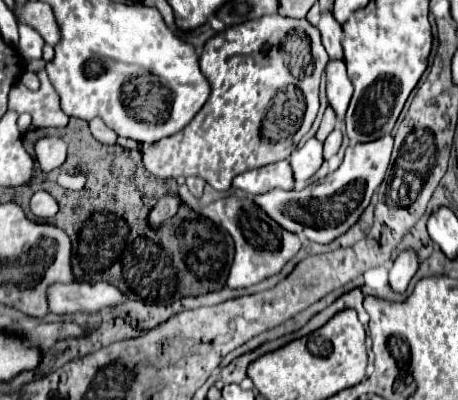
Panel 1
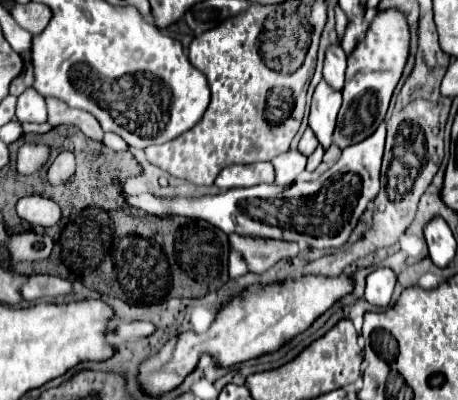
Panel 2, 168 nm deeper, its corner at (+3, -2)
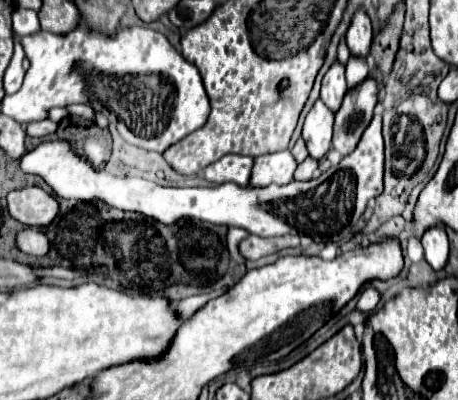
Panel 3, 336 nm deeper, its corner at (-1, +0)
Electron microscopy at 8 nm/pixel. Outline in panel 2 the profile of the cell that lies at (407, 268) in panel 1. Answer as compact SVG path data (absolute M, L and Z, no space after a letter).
M381 267L375 269L369 277L367 277L367 289L365 289L365 299L373 305L389 305L391 297L393 297L393 289L397 283L397 273L389 267Z

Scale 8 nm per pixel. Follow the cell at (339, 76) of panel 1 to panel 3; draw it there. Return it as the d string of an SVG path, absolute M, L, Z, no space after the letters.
M317 101L313 109L307 113L305 123L303 123L303 139L309 151L309 157L321 159L329 149L331 149L331 135L333 135L333 113Z

